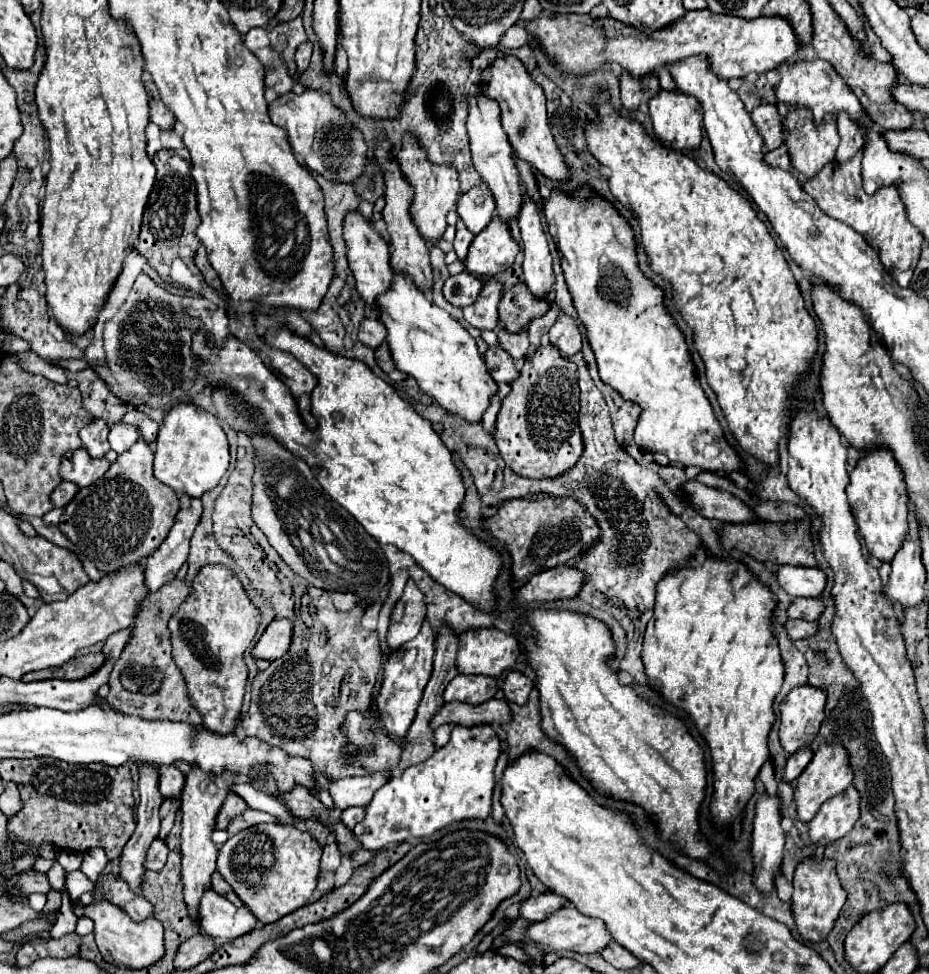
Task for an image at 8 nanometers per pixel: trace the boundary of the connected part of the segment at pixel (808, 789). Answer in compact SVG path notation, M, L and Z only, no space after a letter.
M823 743L817 751L807 769L797 777L795 785L795 803L797 803L797 813L801 821L811 821L819 807L833 795L843 793L853 781L853 769L849 765L849 755L847 749L841 743Z

